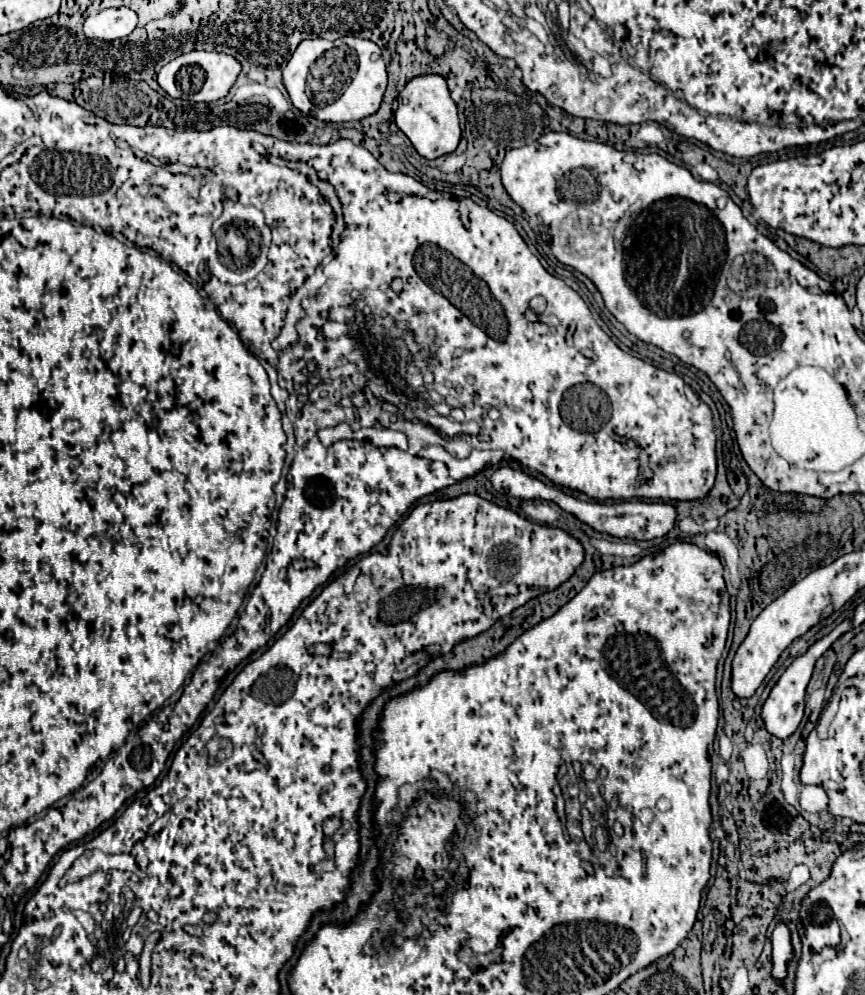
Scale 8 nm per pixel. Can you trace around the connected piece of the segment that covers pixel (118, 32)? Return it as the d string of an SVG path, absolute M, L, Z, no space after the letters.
M128 7L104 9L96 15L90 15L84 23L84 35L100 41L114 41L130 35L138 23L138 17Z

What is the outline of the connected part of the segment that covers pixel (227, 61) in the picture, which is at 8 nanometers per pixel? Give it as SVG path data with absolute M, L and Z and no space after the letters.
M190 51L168 65L164 65L158 73L158 85L170 95L170 97L180 97L188 101L218 101L228 95L230 87L234 85L236 77L240 75L242 65L226 53L208 53L208 51Z

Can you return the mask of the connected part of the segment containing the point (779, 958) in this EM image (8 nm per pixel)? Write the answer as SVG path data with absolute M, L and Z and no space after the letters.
M778 923L778 927L772 933L772 951L774 951L774 977L782 979L786 975L786 963L792 959L790 933L784 923Z

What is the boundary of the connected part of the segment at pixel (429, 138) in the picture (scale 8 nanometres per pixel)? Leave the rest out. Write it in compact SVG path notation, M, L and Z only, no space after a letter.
M420 75L410 79L398 97L396 125L410 139L410 143L422 157L436 159L452 153L460 143L460 125L458 125L458 109L450 97L444 77Z

